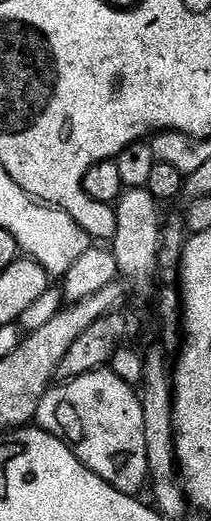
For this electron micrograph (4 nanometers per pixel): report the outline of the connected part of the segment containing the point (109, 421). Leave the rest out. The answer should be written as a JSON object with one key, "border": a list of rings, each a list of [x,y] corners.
{"border":[[[104,367],[96,373],[81,375],[66,383],[56,384],[48,389],[41,399],[41,407],[35,416],[38,428],[61,439],[77,455],[79,462],[89,471],[93,471],[105,483],[117,491],[138,494],[139,488],[149,481],[147,471],[147,452],[145,451],[145,415],[139,402],[139,393],[125,379],[121,379],[110,368]]]}

